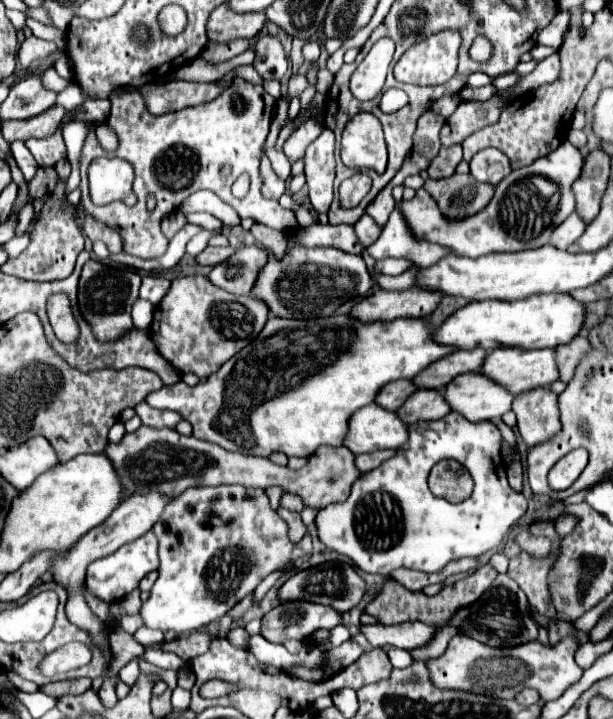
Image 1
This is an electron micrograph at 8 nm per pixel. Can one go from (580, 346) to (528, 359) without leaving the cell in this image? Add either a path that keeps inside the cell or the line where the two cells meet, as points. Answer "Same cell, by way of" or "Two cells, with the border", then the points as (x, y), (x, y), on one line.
Two cells, with the border (556, 349), (556, 361), (560, 373), (559, 379)

